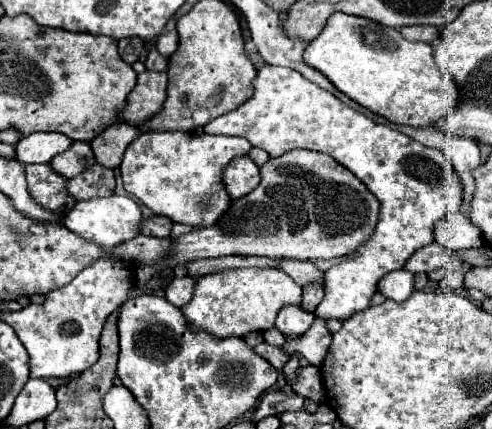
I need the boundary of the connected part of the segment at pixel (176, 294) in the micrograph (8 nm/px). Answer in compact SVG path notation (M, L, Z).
M183 276L183 278L175 278L167 288L165 288L165 298L173 304L173 306L183 306L189 302L189 298L193 296L193 286L195 286L195 278Z

